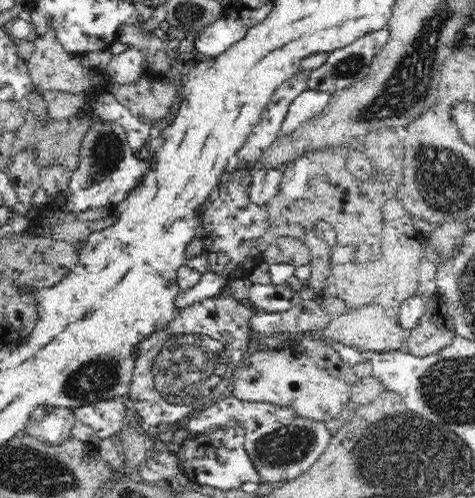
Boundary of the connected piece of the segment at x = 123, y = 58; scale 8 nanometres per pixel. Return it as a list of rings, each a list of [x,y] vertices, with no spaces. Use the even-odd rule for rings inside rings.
[[[128,46],[123,53],[112,55],[110,62],[101,71],[112,82],[134,85],[138,84],[138,78],[142,76],[142,68],[144,68],[144,62],[142,62],[140,51]]]

